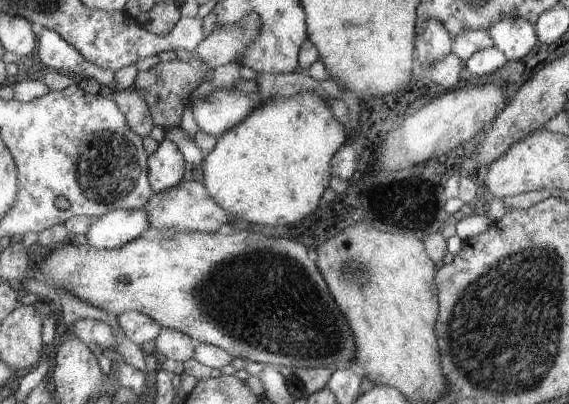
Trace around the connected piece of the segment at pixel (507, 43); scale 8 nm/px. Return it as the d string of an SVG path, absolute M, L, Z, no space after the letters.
M505 17L488 30L496 47L501 49L508 60L523 60L540 42L536 24L519 17Z

